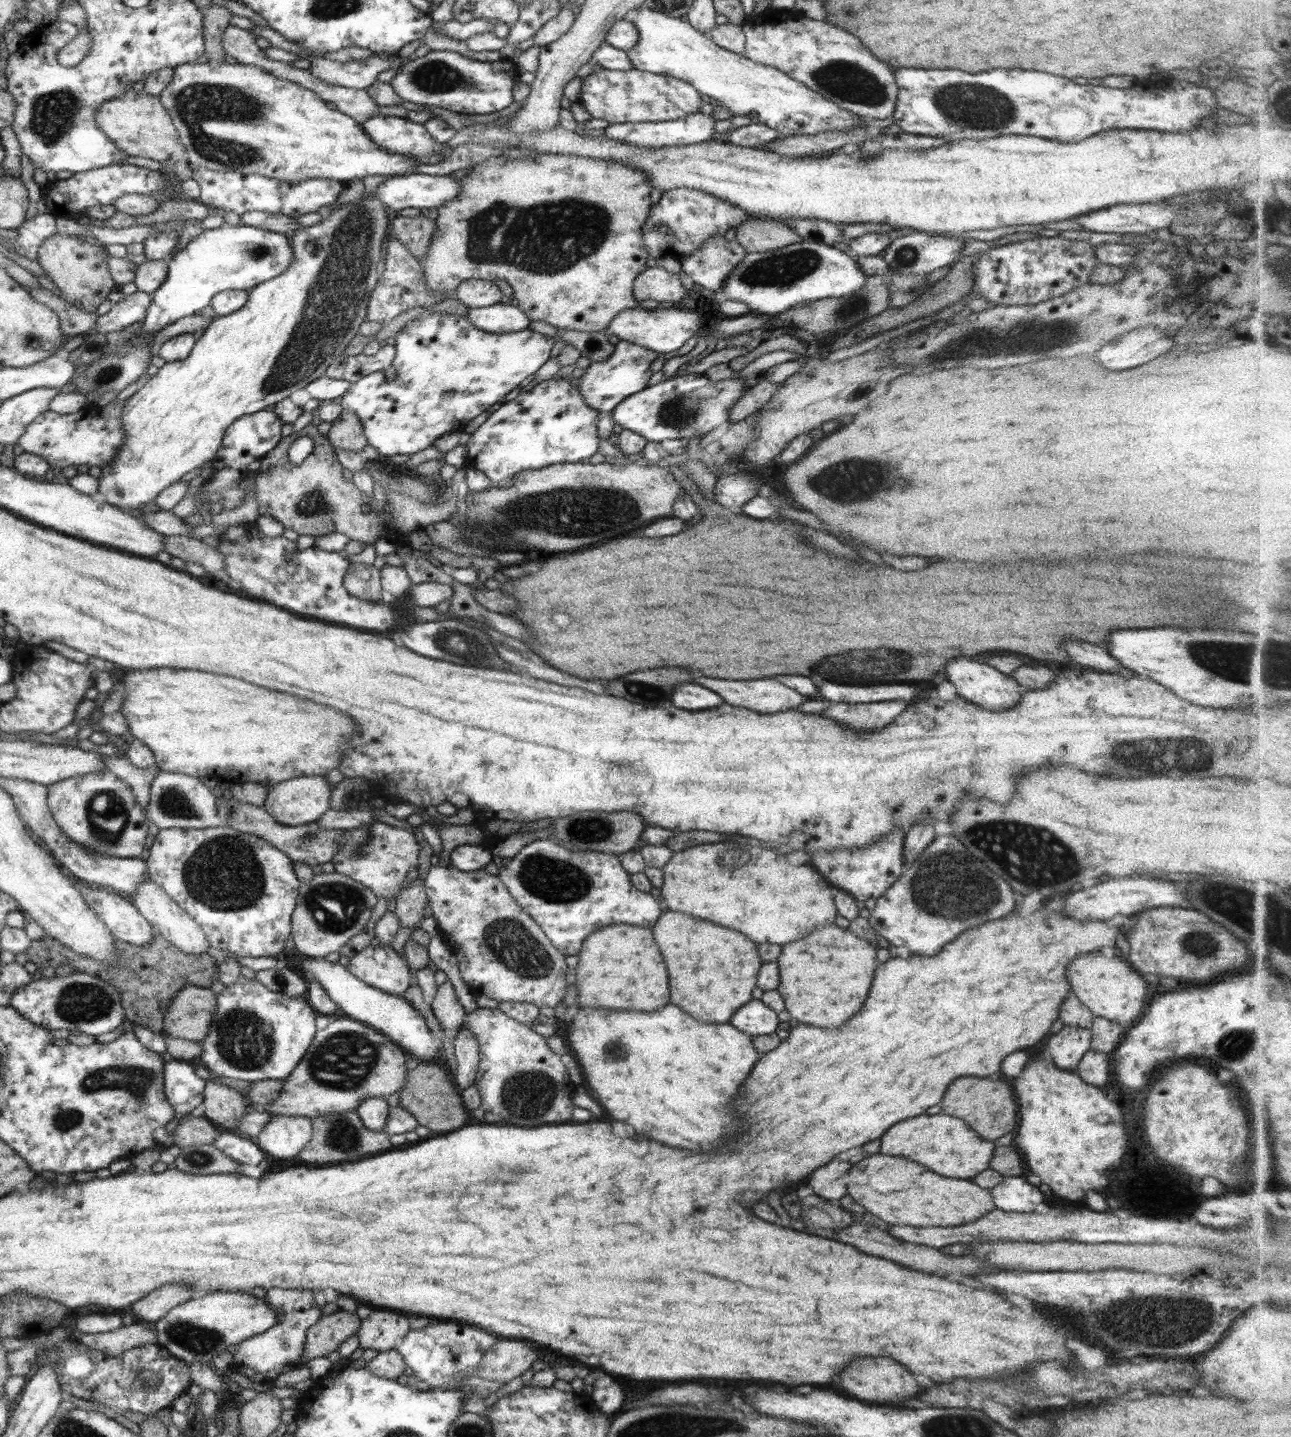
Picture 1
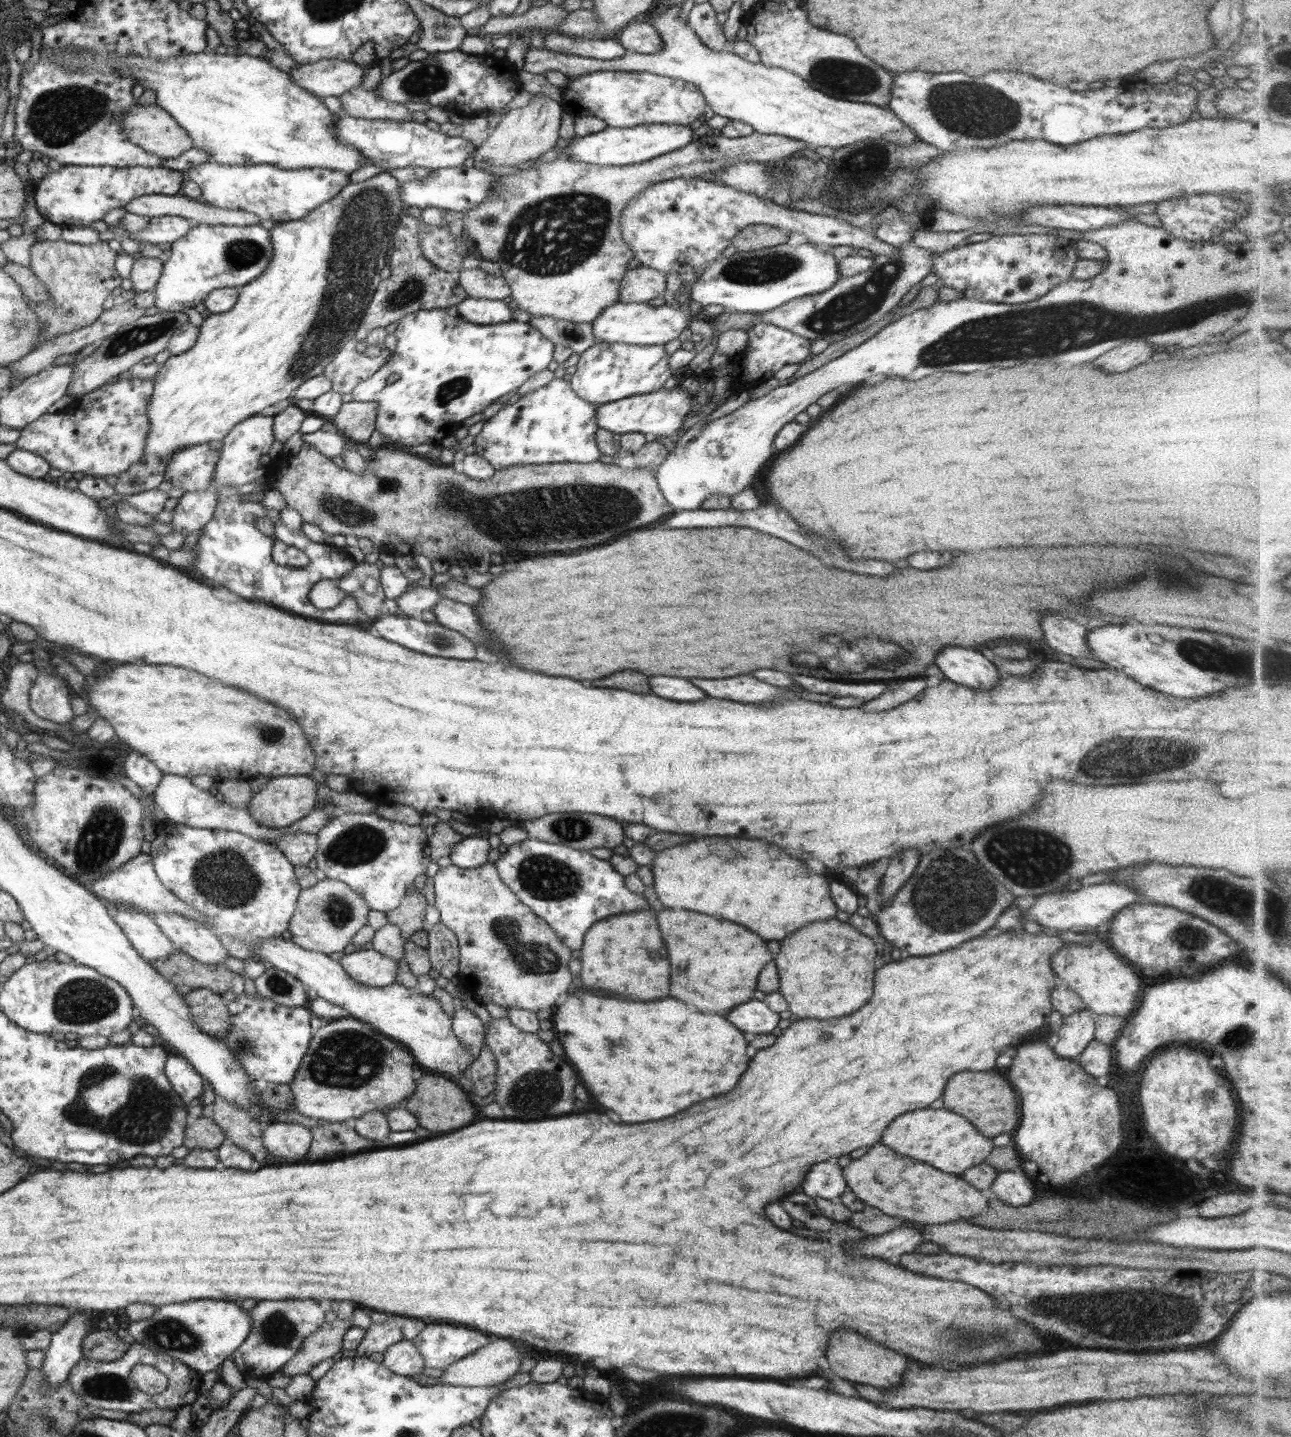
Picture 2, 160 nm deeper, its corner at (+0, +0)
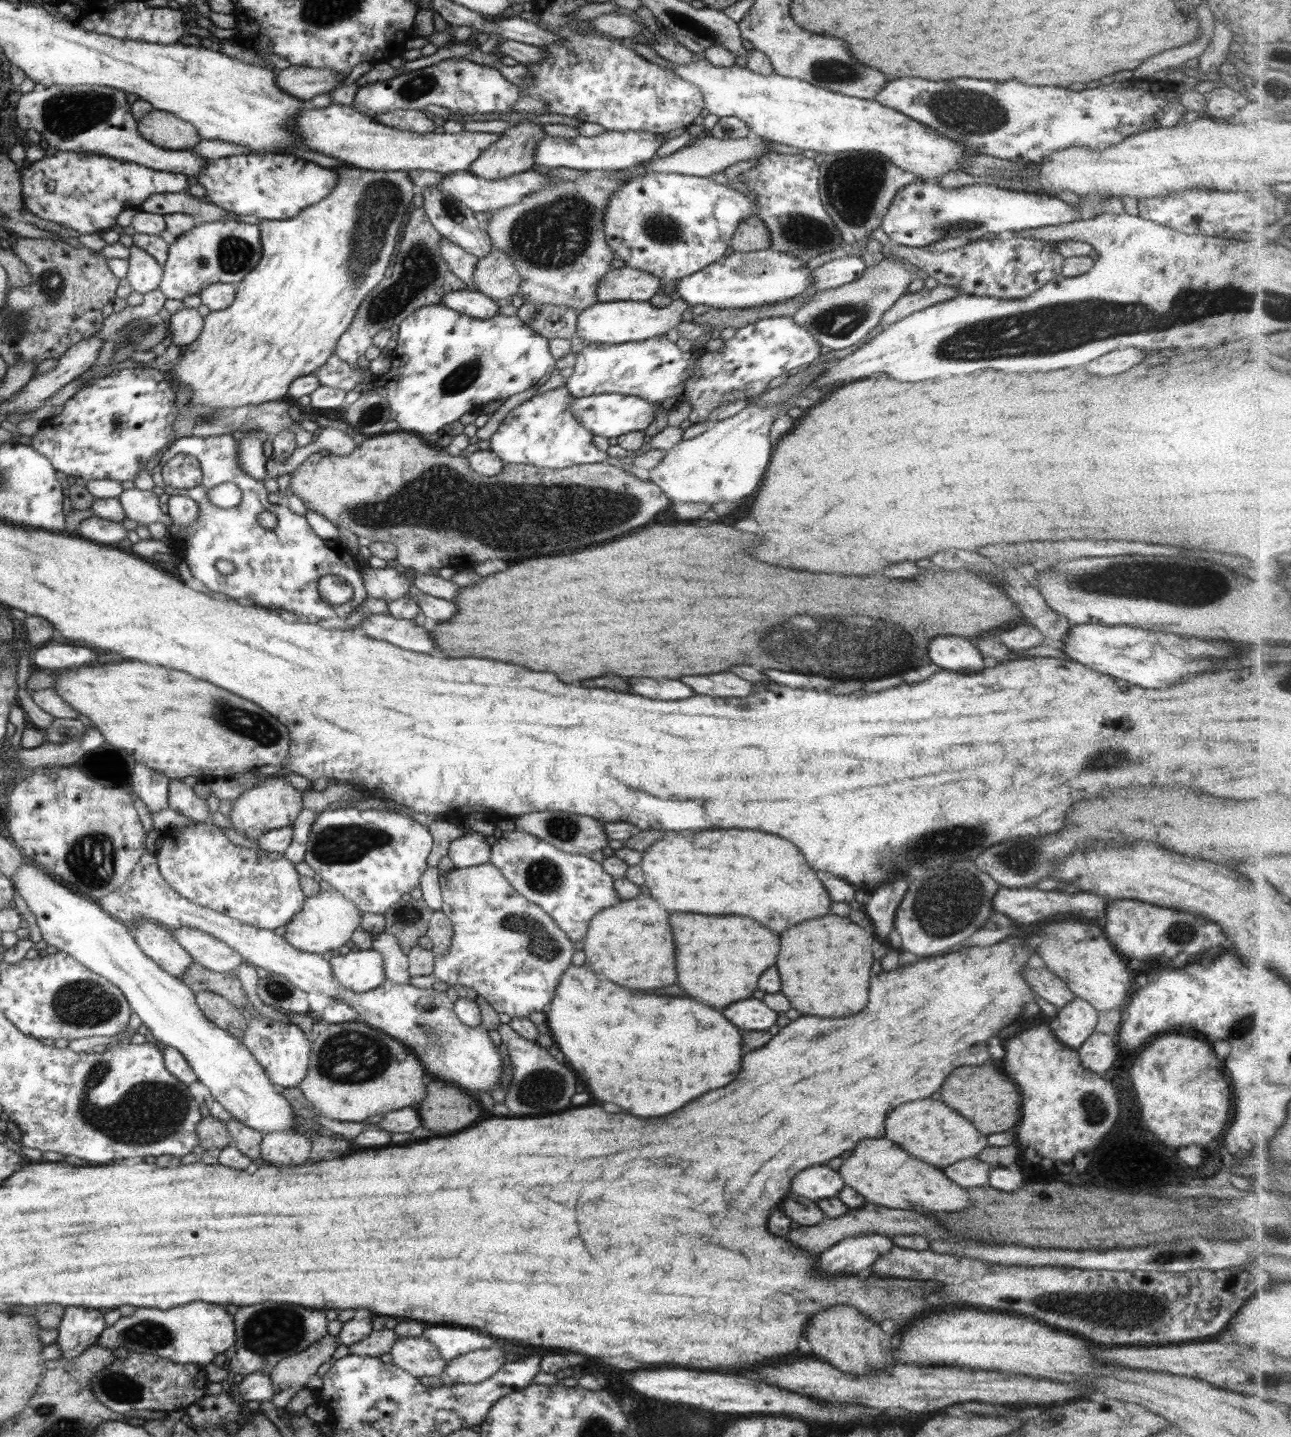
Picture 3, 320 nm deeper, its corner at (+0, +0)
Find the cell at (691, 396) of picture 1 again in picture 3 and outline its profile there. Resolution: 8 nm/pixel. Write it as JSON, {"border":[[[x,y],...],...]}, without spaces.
{"border":[[[618,393],[572,397],[570,413],[596,436],[616,438],[630,431],[643,431],[657,416],[661,405],[652,405],[639,396],[624,396]]]}

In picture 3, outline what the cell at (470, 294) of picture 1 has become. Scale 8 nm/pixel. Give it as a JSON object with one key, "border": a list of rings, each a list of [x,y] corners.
{"border":[[[494,248],[477,262],[471,286],[492,300],[504,303],[519,292],[520,283],[521,276],[512,259],[504,251]]]}

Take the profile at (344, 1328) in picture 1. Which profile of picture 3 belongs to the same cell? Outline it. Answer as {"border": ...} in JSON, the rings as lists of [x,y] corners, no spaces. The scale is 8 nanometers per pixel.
{"border":[[[328,1334],[303,1352],[280,1360],[270,1374],[272,1385],[278,1391],[294,1387],[294,1385],[307,1387],[307,1383],[317,1374],[320,1366],[331,1361],[338,1346],[338,1338]]]}

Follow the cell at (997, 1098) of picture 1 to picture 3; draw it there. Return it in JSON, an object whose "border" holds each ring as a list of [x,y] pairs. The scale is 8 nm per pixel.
{"border":[[[962,1066],[950,1072],[946,1082],[940,1088],[940,1098],[970,1120],[982,1134],[996,1134],[1010,1130],[1020,1118],[1020,1092],[998,1068],[986,1066]]]}

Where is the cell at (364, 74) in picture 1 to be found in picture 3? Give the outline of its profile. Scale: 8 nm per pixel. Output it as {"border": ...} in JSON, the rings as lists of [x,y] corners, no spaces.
{"border":[[[291,65],[288,68],[276,70],[278,78],[275,84],[291,96],[299,97],[308,103],[317,94],[326,94],[328,91],[340,86],[345,80],[341,72],[333,72],[329,68],[310,68]]]}

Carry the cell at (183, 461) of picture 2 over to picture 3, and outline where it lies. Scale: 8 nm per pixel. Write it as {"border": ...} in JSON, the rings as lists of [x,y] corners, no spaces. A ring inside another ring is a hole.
{"border":[[[231,434],[208,438],[184,436],[175,440],[168,447],[168,450],[164,452],[159,465],[154,467],[152,477],[155,480],[155,486],[164,489],[166,494],[182,495],[198,503],[199,513],[197,519],[192,524],[184,527],[184,530],[180,532],[179,541],[171,539],[171,550],[176,557],[183,554],[183,560],[189,566],[191,574],[196,577],[196,580],[200,580],[202,584],[205,584],[208,590],[211,590],[211,594],[226,595],[229,599],[236,600],[240,604],[253,604],[270,610],[288,610],[288,612],[298,614],[301,618],[306,618],[306,616],[314,618],[316,616],[318,620],[334,617],[347,618],[357,606],[360,606],[369,597],[363,584],[361,566],[347,556],[343,541],[337,539],[323,540],[308,525],[305,515],[294,514],[287,504],[279,505],[270,502],[268,500],[268,490],[264,486],[265,480],[256,480],[244,472],[239,461],[239,441],[233,438]],[[177,454],[189,454],[197,458],[201,464],[200,470],[203,474],[202,485],[190,489],[171,488],[164,485],[162,468],[166,462]],[[228,482],[236,484],[243,492],[240,504],[236,508],[218,508],[208,500],[207,492],[214,486],[228,484]],[[262,512],[272,512],[276,516],[277,524],[275,528],[266,529],[260,525],[258,514],[262,514]],[[217,560],[232,562],[235,568],[234,572],[229,575],[220,573],[214,566]],[[328,574],[342,576],[353,586],[354,592],[350,601],[344,604],[332,604],[320,596],[318,581],[322,576]]]}

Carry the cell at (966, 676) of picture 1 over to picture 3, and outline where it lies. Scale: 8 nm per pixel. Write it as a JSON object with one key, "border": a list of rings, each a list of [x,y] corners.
{"border":[[[936,636],[928,644],[928,658],[946,670],[956,672],[980,672],[992,662],[986,660],[982,653],[960,636]]]}

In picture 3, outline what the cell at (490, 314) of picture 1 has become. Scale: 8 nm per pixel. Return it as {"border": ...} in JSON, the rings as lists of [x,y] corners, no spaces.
{"border":[[[472,286],[461,291],[447,292],[443,296],[442,304],[460,314],[477,319],[487,319],[500,314],[498,301],[474,290]]]}

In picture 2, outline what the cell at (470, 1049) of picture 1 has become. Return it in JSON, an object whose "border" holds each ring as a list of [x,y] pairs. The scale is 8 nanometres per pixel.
{"border":[[[466,1007],[455,1010],[451,1019],[454,1034],[469,1050],[473,1060],[476,1060],[480,1054],[480,1048],[482,1048],[482,1041],[485,1038],[484,1022]]]}

